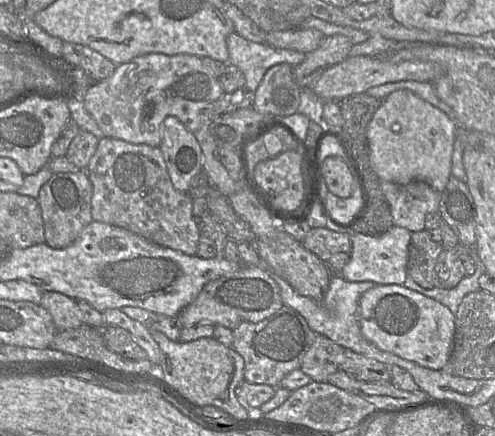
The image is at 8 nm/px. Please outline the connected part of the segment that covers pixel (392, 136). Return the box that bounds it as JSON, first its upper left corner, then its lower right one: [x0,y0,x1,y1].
[367,90,456,192]

